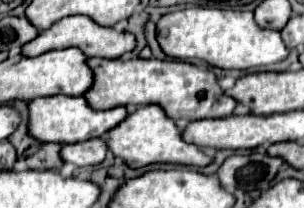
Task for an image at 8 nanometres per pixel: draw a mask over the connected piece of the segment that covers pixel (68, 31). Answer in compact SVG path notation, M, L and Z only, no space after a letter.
M66 16L58 22L54 22L54 26L50 26L44 32L38 32L38 36L32 42L26 42L20 50L20 54L26 58L38 56L42 52L48 50L58 50L58 48L78 48L88 56L98 56L98 58L118 58L124 52L130 52L134 48L134 36L128 32L116 32L112 28L104 28L98 26L96 22L92 22L86 16Z

